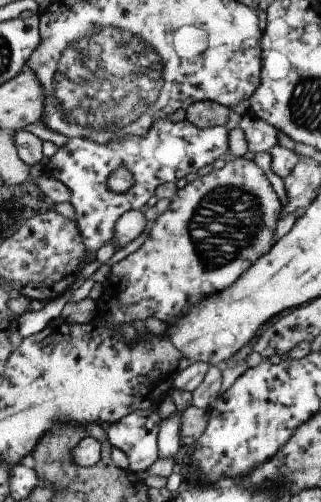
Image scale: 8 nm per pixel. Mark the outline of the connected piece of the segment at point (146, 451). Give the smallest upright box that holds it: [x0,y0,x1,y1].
[107,408,162,471]

